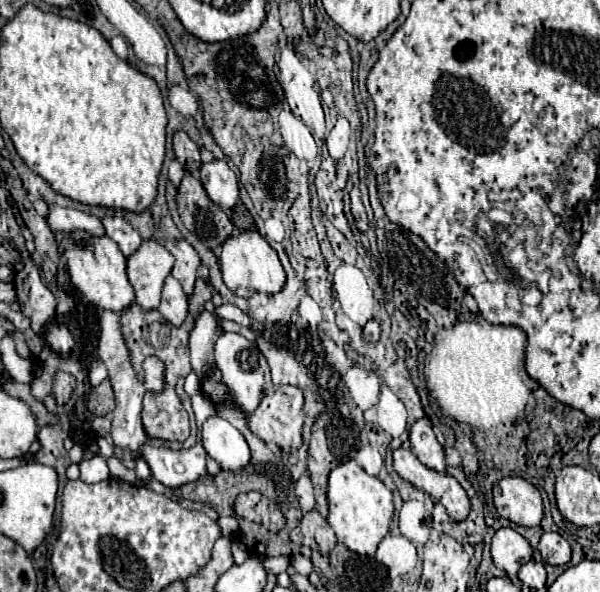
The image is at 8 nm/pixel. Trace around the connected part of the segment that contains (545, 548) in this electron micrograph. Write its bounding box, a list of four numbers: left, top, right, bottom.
[539,533,571,565]

